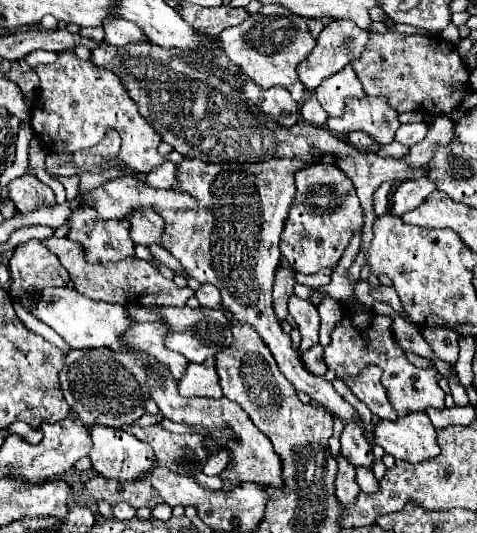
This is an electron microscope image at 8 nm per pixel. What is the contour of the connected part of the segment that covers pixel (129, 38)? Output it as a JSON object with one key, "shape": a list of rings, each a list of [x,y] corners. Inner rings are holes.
{"shape":[[[106,18],[106,22],[102,22],[102,28],[106,32],[104,40],[114,46],[124,46],[136,40],[146,40],[144,32],[136,24],[120,20],[120,18]]]}

